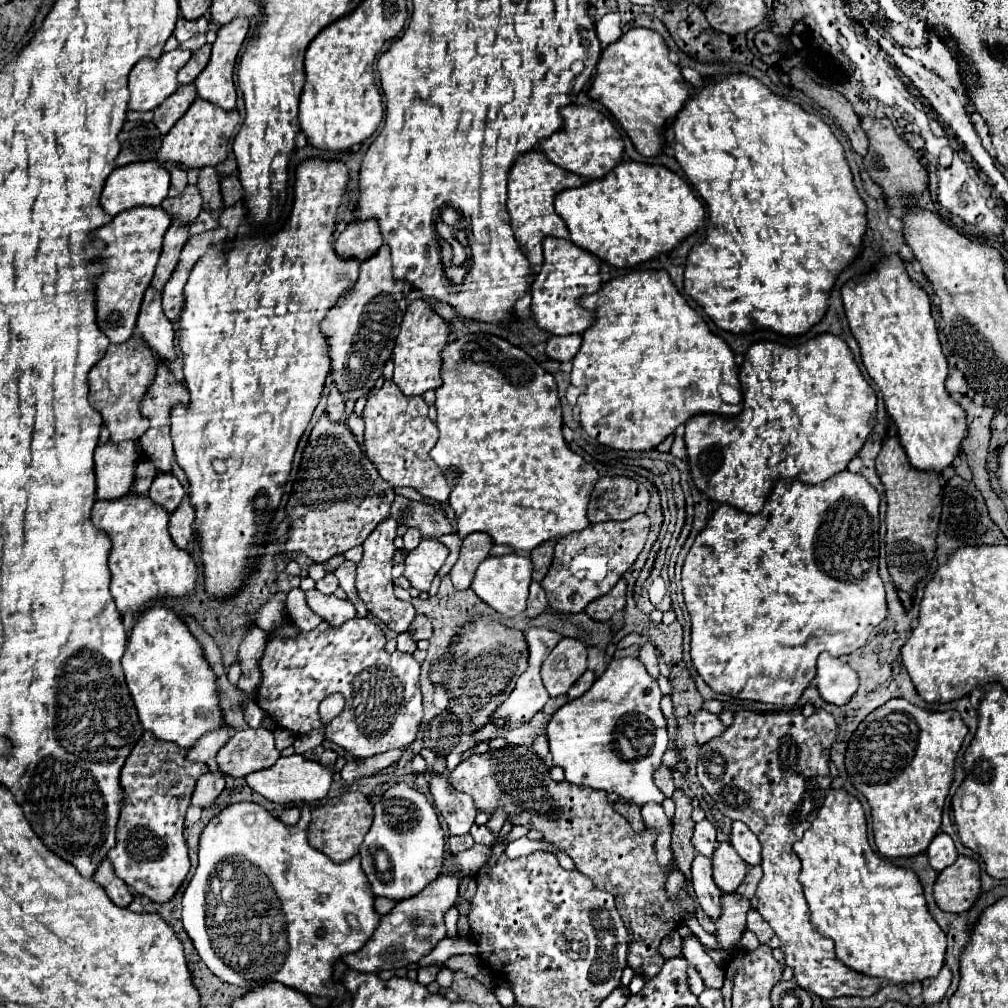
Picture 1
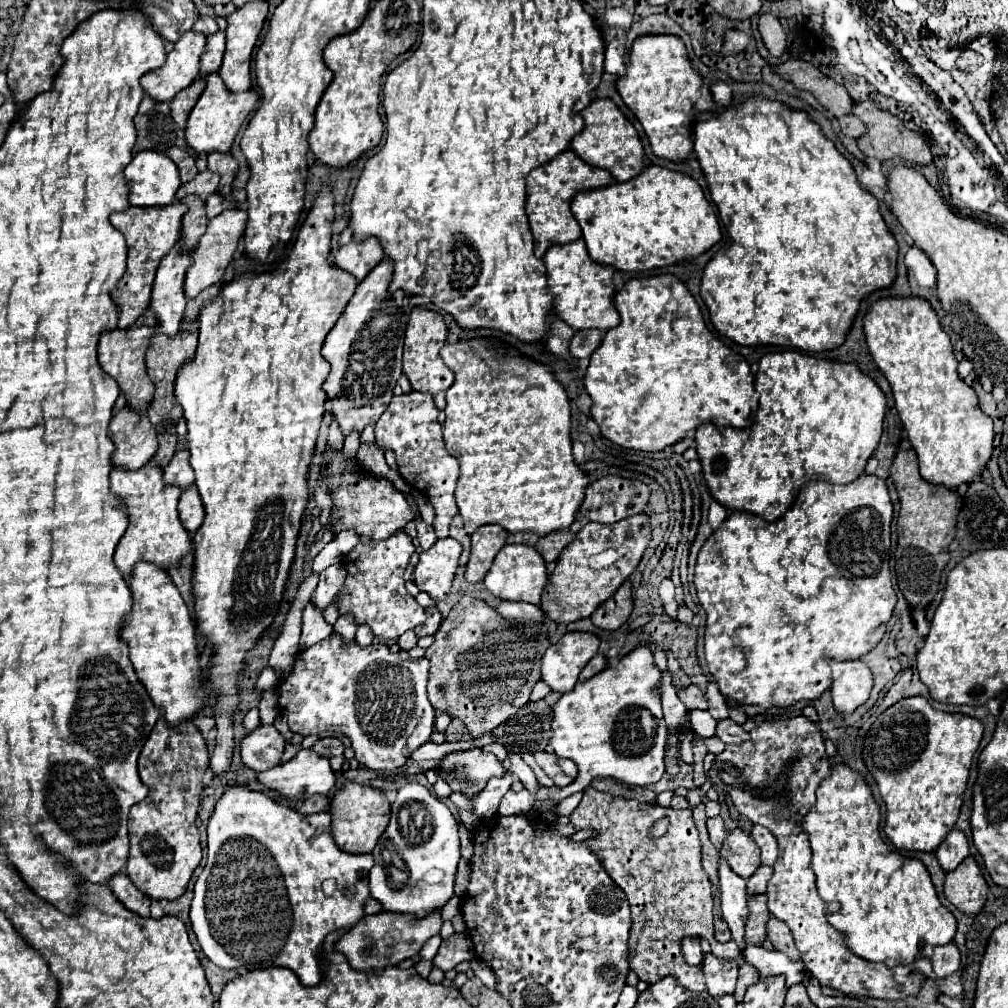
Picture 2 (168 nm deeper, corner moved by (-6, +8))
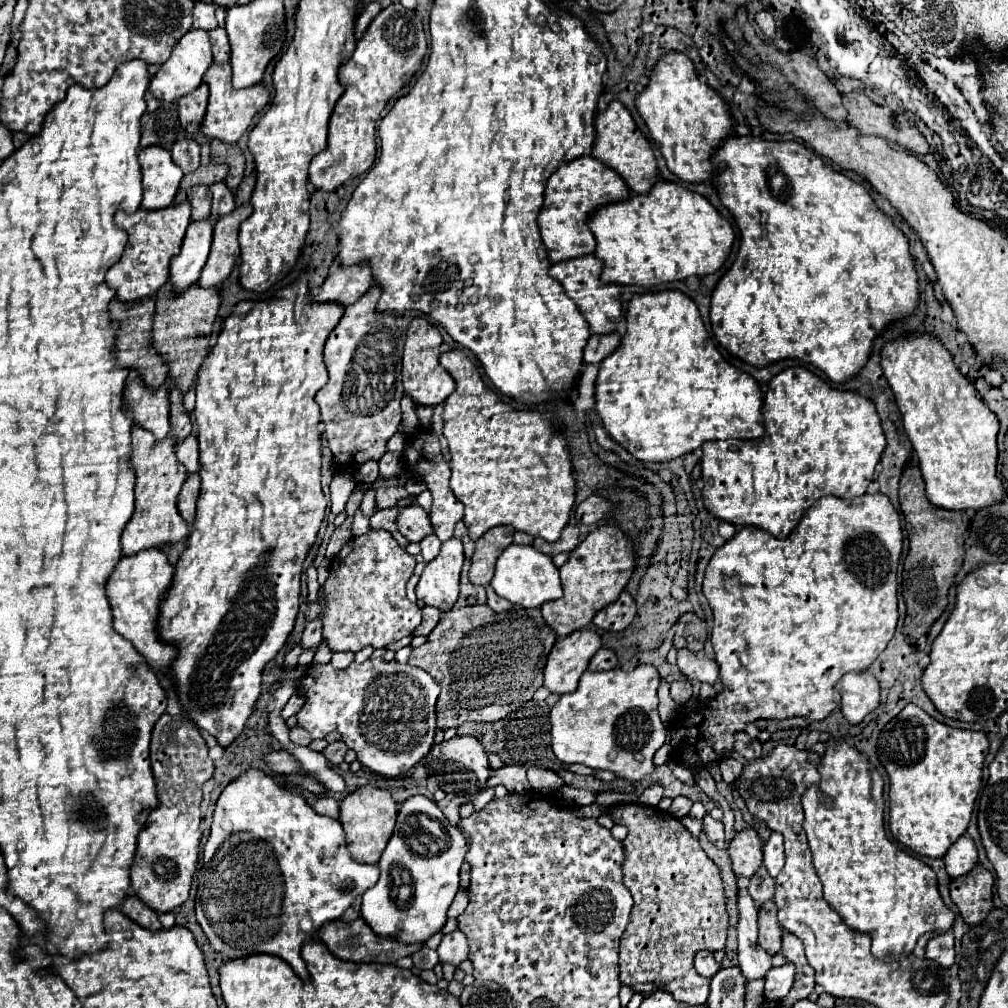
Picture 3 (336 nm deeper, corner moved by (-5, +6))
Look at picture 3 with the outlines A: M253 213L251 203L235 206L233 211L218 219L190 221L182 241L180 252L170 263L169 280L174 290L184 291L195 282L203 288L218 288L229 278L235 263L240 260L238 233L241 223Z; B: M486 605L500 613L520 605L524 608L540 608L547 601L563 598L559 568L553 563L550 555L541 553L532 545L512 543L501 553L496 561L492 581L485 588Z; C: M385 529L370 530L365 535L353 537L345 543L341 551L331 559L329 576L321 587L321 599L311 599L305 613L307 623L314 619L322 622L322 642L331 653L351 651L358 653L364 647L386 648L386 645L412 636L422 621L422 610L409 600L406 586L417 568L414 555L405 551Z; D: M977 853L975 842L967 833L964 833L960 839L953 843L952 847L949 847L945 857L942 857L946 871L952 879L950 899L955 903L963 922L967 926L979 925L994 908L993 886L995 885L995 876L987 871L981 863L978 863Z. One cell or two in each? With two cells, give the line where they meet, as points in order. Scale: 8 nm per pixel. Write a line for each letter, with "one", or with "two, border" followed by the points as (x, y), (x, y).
A: two, border (215, 219), (208, 257), (200, 271), (198, 281)
B: two, border (489, 584), (501, 596), (513, 606)
C: one
D: two, border (978, 863), (971, 870), (952, 880)

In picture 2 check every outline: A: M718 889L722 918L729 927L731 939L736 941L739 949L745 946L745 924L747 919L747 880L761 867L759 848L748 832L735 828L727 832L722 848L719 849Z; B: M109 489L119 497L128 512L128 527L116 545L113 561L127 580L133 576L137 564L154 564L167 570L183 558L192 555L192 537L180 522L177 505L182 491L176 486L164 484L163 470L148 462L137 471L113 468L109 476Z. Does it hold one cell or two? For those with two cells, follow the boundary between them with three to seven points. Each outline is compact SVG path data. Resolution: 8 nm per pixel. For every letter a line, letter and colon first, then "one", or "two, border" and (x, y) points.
A: two, border (721, 859), (739, 876), (747, 879)
B: one

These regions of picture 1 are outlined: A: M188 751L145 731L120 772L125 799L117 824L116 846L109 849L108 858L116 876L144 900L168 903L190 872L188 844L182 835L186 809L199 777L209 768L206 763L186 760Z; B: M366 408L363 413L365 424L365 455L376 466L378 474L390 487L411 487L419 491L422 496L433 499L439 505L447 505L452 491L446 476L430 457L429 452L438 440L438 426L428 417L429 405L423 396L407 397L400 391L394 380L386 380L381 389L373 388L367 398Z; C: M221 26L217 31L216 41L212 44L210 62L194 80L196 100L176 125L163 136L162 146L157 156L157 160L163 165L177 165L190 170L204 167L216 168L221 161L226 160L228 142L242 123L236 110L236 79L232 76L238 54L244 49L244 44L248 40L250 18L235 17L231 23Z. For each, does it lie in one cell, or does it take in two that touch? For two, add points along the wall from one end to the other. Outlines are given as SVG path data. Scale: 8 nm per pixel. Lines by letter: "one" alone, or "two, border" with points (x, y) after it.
A: one
B: one
C: two, border (197, 96), (222, 108), (235, 108)

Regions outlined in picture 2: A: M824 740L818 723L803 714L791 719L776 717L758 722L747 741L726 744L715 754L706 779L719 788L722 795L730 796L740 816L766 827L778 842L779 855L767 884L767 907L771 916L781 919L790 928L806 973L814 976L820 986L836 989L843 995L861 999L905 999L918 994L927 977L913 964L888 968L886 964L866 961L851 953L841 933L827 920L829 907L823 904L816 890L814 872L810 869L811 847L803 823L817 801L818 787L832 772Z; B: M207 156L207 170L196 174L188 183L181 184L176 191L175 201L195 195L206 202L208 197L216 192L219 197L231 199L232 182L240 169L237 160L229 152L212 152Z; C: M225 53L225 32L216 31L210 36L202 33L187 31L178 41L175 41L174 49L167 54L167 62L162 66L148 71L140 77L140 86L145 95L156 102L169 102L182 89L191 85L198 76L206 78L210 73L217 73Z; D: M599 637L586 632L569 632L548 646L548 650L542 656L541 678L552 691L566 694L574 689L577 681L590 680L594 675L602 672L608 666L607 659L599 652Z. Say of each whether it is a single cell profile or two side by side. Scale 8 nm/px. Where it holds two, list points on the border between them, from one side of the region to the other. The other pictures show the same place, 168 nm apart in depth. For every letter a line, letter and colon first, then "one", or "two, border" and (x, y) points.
A: one
B: two, border (207, 170), (214, 172), (219, 179), (216, 187), (217, 191)
C: two, border (207, 36), (199, 58), (199, 75)
D: two, border (598, 652), (581, 669), (578, 675), (579, 679)

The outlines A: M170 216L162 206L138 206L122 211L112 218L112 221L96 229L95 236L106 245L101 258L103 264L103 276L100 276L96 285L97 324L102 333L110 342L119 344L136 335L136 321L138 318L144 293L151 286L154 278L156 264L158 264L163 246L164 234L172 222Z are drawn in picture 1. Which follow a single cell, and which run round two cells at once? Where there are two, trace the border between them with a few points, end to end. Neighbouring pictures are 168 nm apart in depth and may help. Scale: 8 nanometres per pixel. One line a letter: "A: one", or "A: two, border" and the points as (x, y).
A: one

